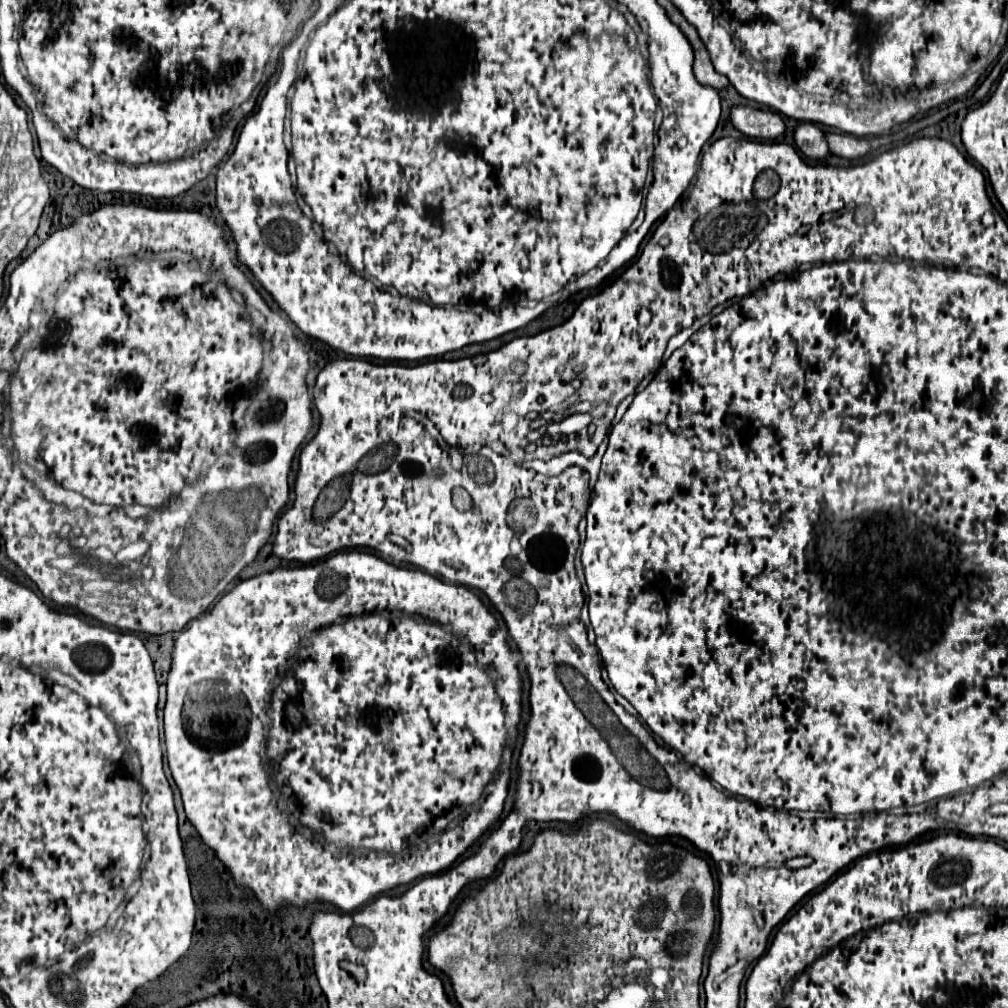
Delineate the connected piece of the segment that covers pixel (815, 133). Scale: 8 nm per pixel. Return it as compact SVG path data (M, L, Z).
M801 122L795 132L793 132L795 144L797 148L807 156L807 158L825 158L829 154L827 142L825 142L825 134L809 122Z

